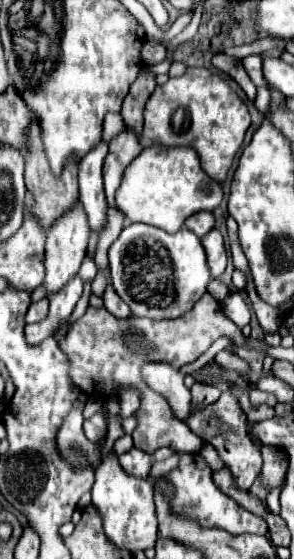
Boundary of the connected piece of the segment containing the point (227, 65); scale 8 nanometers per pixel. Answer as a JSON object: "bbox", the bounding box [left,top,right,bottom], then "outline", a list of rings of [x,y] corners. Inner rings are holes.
{"bbox":[212,53,256,101],"outline":[[[218,53],[218,55],[214,55],[212,57],[212,65],[216,67],[216,69],[220,69],[220,71],[224,71],[226,75],[230,75],[240,87],[242,87],[242,91],[246,91],[246,95],[248,95],[248,99],[250,101],[254,101],[254,97],[256,97],[256,87],[252,85],[252,81],[250,81],[250,77],[246,75],[246,71],[244,71],[244,67],[242,67],[242,61],[240,59],[232,59],[232,57],[228,57],[228,55],[222,55],[222,53]]]}

